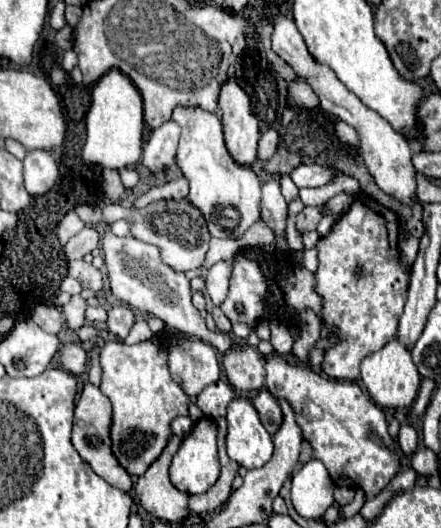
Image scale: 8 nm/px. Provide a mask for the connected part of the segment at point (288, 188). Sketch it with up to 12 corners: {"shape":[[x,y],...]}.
{"shape":[[288,174],[280,176],[280,188],[286,200],[298,196],[296,184]]}

